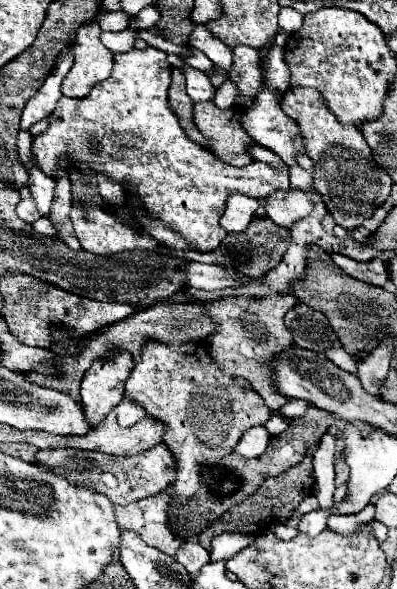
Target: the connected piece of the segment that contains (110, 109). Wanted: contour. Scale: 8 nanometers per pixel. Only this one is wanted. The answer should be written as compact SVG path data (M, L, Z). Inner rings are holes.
M147 46L145 50L133 48L129 52L115 54L111 76L95 84L93 92L87 98L67 100L65 96L61 96L55 112L51 114L49 130L33 138L33 152L39 168L43 168L47 176L55 176L59 156L67 154L69 164L75 160L81 162L79 166L83 174L87 174L91 168L93 172L107 172L121 186L125 186L127 182L133 184L135 194L139 196L139 200L143 200L143 208L147 210L147 214L175 226L177 232L191 244L195 244L199 252L211 252L227 236L227 232L219 226L219 218L225 210L227 196L237 190L253 198L269 198L273 192L289 188L289 172L287 168L277 170L275 166L265 162L251 162L249 166L243 168L231 168L219 162L207 148L195 144L193 140L187 140L185 132L179 128L179 122L175 120L175 114L167 108L169 80L171 66L167 62L167 54L157 48ZM91 136L95 136L95 140L103 144L103 156L91 156L91 152L87 152L87 148L91 148L91 144L87 144Z

